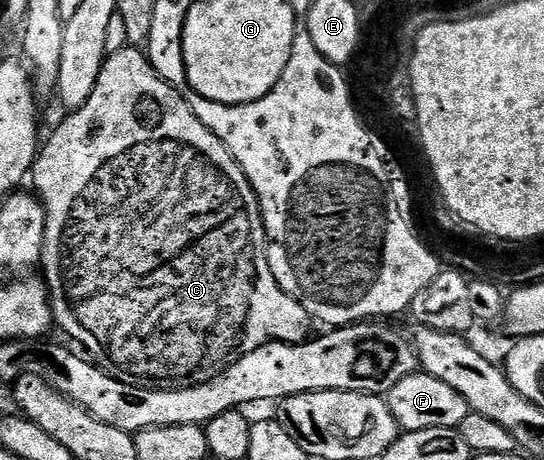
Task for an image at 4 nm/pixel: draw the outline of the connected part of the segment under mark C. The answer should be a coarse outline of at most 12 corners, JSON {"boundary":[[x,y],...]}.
{"boundary":[[140,47],[38,151],[55,324],[190,388],[315,327]]}

